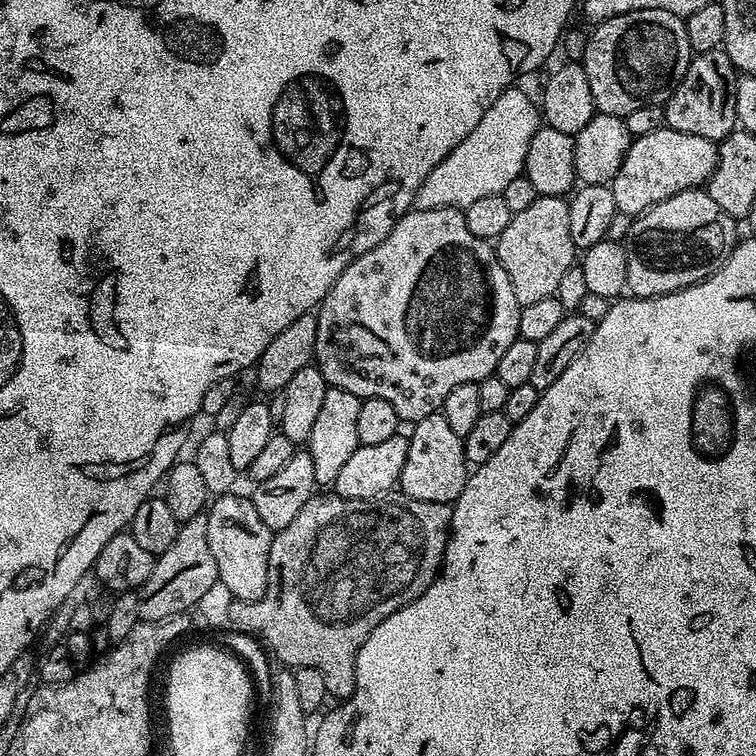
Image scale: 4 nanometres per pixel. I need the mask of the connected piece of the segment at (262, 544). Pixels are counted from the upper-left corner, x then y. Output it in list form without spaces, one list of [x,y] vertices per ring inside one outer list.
[[[220,494],[206,509],[206,538],[210,542],[210,554],[218,562],[219,581],[226,584],[233,600],[257,600],[264,596],[268,585],[268,559],[273,531],[258,518],[251,499],[247,495]]]

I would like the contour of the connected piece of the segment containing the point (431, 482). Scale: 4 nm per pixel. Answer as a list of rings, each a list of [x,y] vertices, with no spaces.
[[[443,411],[415,421],[411,428],[406,450],[406,466],[402,466],[399,491],[422,502],[452,504],[462,494],[470,475],[463,439],[454,434],[454,430],[450,430]]]

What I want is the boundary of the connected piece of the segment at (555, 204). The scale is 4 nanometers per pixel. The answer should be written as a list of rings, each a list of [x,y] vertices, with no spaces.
[[[537,196],[526,210],[512,214],[510,226],[502,230],[494,247],[521,306],[555,296],[566,270],[578,260],[578,249],[570,238],[568,200],[563,196]]]

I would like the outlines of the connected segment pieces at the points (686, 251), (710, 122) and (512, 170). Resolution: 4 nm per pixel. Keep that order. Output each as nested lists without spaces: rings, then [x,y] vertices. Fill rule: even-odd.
[[[703,187],[682,190],[640,213],[626,239],[627,291],[632,296],[661,296],[712,276],[738,243],[736,224]]]
[[[717,50],[695,53],[686,74],[662,105],[664,124],[679,132],[698,134],[702,138],[717,142],[729,136],[737,127],[734,114],[737,75],[738,70],[732,65],[732,59],[727,52]]]
[[[520,86],[507,88],[482,114],[482,122],[450,150],[450,154],[418,186],[415,207],[422,210],[439,208],[468,208],[470,202],[486,198],[490,194],[501,195],[514,178],[521,176],[526,162],[526,150],[530,150],[530,138],[542,126],[542,112],[532,105],[532,100]]]

